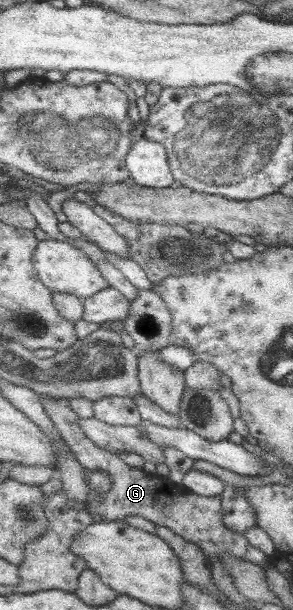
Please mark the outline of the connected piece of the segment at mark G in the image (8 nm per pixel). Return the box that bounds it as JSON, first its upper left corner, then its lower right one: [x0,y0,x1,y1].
[39,394,272,566]

